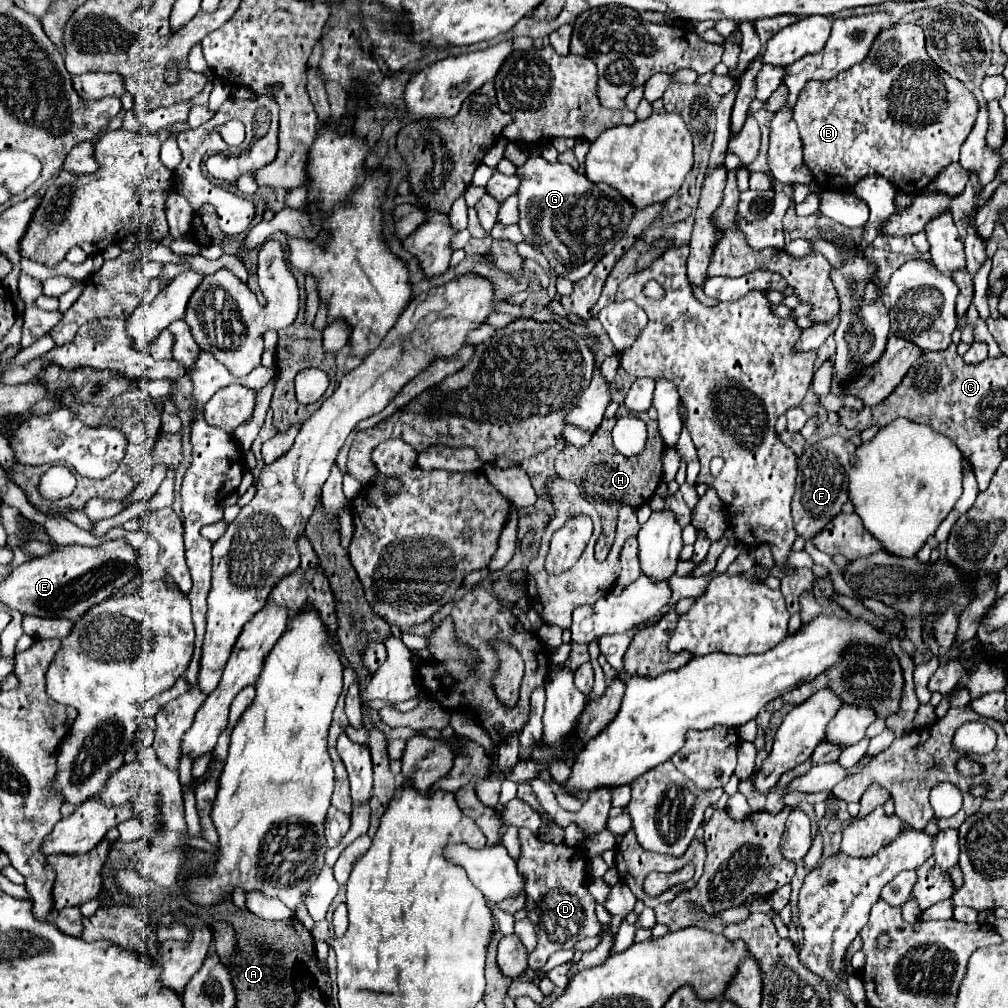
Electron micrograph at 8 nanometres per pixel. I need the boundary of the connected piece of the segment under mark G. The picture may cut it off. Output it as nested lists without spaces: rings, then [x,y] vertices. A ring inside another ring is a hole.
[[[530,156],[524,166],[516,168],[516,176],[520,178],[518,226],[526,242],[548,258],[558,276],[572,282],[590,274],[594,264],[624,236],[634,216],[634,208],[614,188],[586,180],[570,164],[550,164],[542,156]]]

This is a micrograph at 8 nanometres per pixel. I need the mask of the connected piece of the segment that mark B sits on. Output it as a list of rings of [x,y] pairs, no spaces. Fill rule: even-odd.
[[[898,22],[886,30],[880,30],[880,34],[876,36],[876,40],[872,42],[866,58],[840,72],[838,76],[830,78],[830,80],[812,80],[804,86],[804,90],[800,92],[798,96],[798,102],[794,106],[794,120],[800,128],[800,134],[802,134],[802,142],[804,142],[804,160],[806,160],[806,166],[810,168],[810,172],[814,174],[814,180],[820,188],[824,190],[842,190],[842,186],[854,186],[854,182],[862,180],[864,176],[870,176],[870,174],[882,174],[884,178],[888,178],[900,192],[906,192],[906,194],[918,194],[922,192],[922,188],[926,188],[936,176],[940,170],[944,170],[946,166],[958,162],[958,154],[960,154],[960,146],[964,144],[964,140],[968,138],[972,126],[974,126],[974,120],[976,120],[976,114],[978,114],[978,102],[974,100],[974,96],[956,80],[956,78],[950,78],[944,70],[940,70],[934,62],[930,62],[930,56],[926,54],[926,48],[924,48],[924,34],[922,34],[922,28],[916,26],[916,24],[906,24],[906,22]]]

